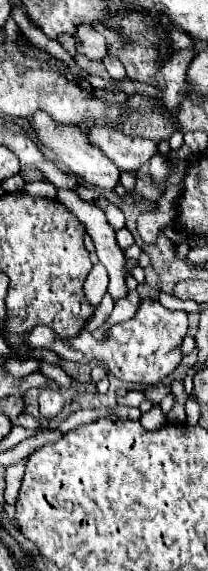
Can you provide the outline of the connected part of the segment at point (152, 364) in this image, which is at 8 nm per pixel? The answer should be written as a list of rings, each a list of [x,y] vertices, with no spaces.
[[[143,298],[139,302],[135,316],[127,322],[119,322],[119,324],[111,326],[107,336],[101,340],[95,340],[89,332],[83,332],[77,338],[71,338],[69,342],[63,342],[63,340],[59,342],[59,338],[55,338],[55,334],[49,332],[47,326],[37,326],[27,336],[27,342],[33,348],[53,350],[67,362],[87,364],[91,360],[99,360],[101,366],[119,380],[137,382],[143,386],[155,386],[181,364],[181,358],[183,358],[181,342],[187,336],[187,330],[189,330],[189,314],[187,312],[167,310],[157,300]]]

